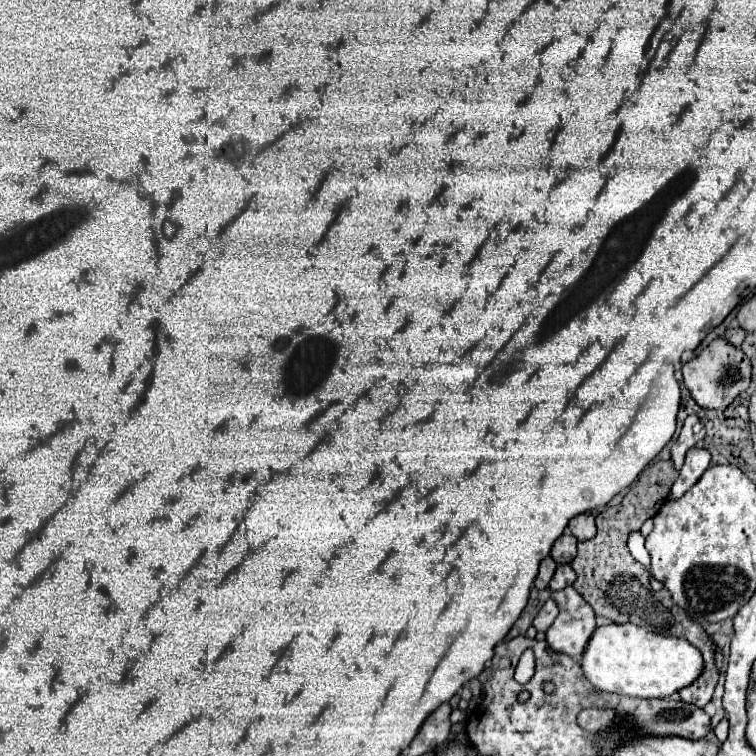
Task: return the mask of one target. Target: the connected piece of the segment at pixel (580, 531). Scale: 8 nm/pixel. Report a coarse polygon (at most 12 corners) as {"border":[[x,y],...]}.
{"border":[[582,513],[568,523],[578,541],[596,533],[594,515]]}

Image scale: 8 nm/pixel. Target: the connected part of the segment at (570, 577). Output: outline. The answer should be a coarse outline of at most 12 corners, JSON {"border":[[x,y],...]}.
{"border":[[558,565],[550,589],[560,589],[572,585],[576,573],[570,565]]}

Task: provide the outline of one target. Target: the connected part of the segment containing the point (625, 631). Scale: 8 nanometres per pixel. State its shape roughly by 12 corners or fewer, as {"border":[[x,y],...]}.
{"border":[[596,627],[580,667],[598,691],[670,697],[702,673],[686,639]]}

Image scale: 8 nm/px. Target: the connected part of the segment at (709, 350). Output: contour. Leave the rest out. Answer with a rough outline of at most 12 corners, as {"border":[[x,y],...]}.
{"border":[[714,339],[682,367],[692,399],[724,411],[748,389],[752,363]]}

